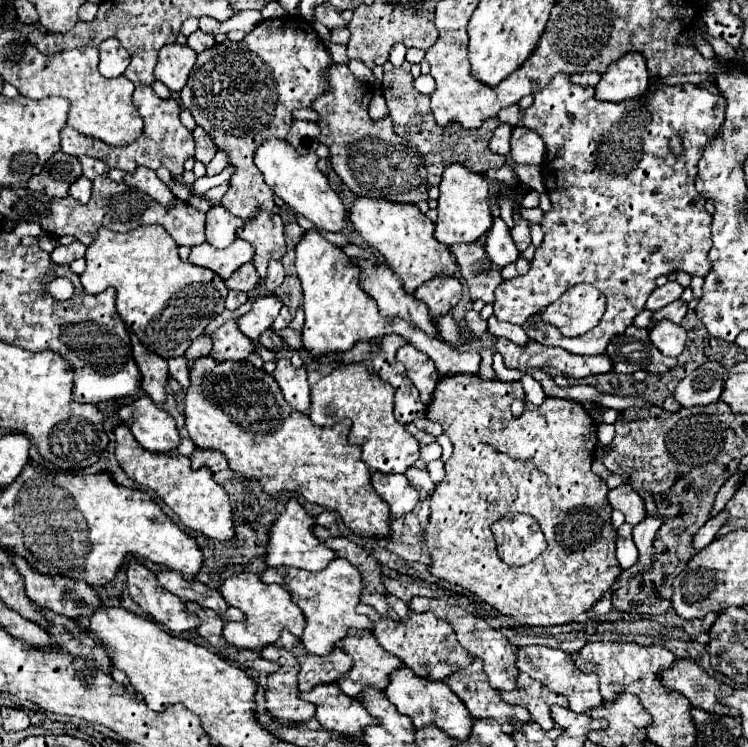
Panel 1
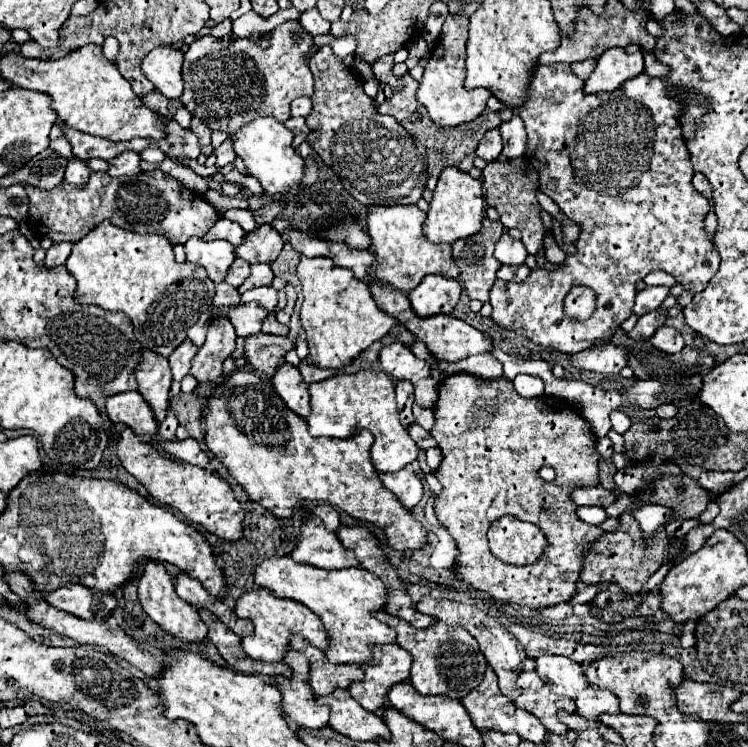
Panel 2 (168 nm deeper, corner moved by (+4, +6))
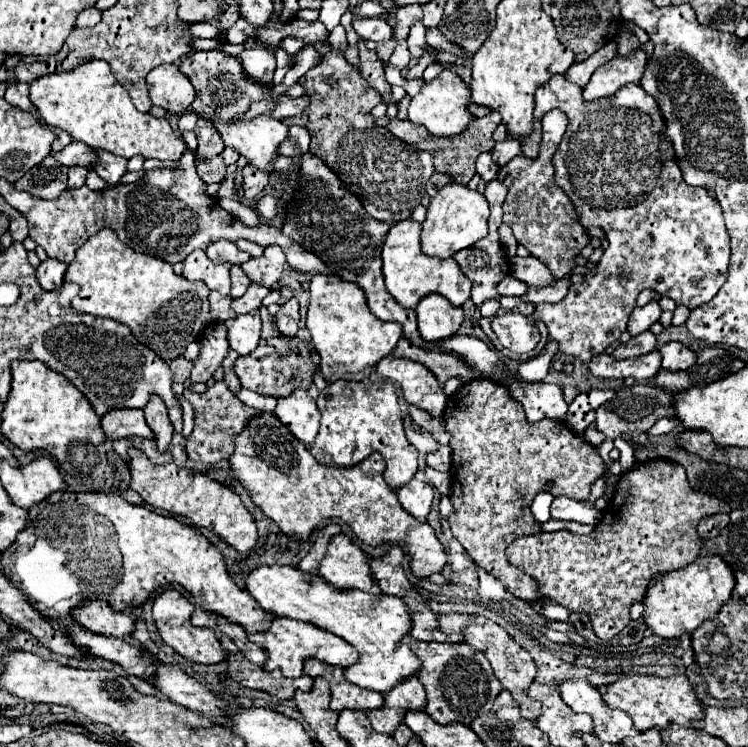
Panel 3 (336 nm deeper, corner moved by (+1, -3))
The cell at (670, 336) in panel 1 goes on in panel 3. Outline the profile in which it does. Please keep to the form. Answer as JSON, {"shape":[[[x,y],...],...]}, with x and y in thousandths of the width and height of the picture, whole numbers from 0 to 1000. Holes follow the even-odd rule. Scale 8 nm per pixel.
{"shape":[[[890,459],[885,467],[885,491],[890,497],[914,497],[930,486],[930,473],[914,465],[912,459]]]}

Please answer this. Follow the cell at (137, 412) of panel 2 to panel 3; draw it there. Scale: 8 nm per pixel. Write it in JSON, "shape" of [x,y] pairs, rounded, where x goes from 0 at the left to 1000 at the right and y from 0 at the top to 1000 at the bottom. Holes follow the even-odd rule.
{"shape":[[[155,548],[136,558],[136,577],[142,588],[163,588],[163,585],[195,585],[203,588],[203,577],[193,561],[190,548]]]}

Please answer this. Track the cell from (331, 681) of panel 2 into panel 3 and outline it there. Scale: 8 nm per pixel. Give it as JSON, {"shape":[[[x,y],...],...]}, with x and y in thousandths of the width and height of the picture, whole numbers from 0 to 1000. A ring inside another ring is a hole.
{"shape":[[[457,912],[444,917],[444,938],[441,949],[444,952],[495,952],[495,949],[508,949],[513,944],[513,933],[508,928],[489,928],[487,922],[479,922],[479,917]]]}

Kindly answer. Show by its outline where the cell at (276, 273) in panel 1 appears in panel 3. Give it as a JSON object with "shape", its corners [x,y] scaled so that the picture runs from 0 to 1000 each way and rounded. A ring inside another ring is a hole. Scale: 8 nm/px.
{"shape":[[[334,382],[332,390],[321,398],[321,400],[310,400],[310,416],[316,419],[334,419],[334,416],[342,416],[345,408],[350,406],[350,400],[361,392],[361,387],[350,384],[350,382]]]}

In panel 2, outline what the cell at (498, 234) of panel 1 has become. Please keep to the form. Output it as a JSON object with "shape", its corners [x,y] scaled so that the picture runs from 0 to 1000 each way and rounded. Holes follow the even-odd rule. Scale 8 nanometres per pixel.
{"shape":[[[672,313],[662,327],[662,345],[670,353],[699,353],[705,335],[699,332],[697,321],[686,321],[680,313]]]}

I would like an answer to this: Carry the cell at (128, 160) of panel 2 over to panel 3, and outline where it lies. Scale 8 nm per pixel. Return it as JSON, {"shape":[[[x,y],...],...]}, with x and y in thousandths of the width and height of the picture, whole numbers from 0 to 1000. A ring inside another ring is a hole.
{"shape":[[[128,199],[128,218],[126,218],[126,229],[147,248],[155,248],[160,242],[160,237],[168,232],[168,213],[158,210],[152,205],[144,205],[139,199]]]}

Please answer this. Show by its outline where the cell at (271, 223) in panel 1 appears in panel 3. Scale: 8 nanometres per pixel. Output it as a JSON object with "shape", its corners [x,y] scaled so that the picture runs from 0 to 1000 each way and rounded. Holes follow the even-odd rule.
{"shape":[[[364,328],[364,331],[353,333],[350,344],[324,352],[324,363],[329,363],[329,368],[334,371],[337,379],[366,387],[366,382],[372,379],[377,363],[380,363],[380,355],[382,355],[382,347],[380,347],[377,333]]]}

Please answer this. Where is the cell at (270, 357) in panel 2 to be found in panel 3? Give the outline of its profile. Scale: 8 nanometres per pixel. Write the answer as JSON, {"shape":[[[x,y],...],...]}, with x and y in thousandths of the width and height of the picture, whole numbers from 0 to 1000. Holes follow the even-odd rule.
{"shape":[[[364,451],[350,456],[334,475],[318,478],[313,486],[313,497],[324,518],[372,534],[390,529],[390,523],[396,521],[414,521],[425,489],[428,489],[428,478],[422,478],[417,459],[406,459],[388,451]]]}

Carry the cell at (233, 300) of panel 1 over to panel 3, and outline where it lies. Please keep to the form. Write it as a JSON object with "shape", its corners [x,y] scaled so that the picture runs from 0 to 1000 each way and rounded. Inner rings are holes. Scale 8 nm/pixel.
{"shape":[[[281,392],[281,422],[286,430],[305,430],[316,424],[316,419],[307,414],[310,398],[299,398],[294,392]]]}

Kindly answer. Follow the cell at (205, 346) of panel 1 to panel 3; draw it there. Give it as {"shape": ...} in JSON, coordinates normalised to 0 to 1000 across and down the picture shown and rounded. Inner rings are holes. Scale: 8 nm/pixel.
{"shape":[[[238,478],[233,483],[227,483],[227,494],[233,499],[233,510],[235,513],[249,513],[254,507],[254,497],[257,497],[257,483]]]}

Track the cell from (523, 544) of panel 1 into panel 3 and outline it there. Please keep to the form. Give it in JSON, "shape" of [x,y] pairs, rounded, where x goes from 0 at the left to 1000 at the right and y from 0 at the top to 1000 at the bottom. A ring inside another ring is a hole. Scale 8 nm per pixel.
{"shape":[[[869,614],[864,620],[850,620],[842,631],[829,636],[821,652],[821,663],[807,679],[805,695],[799,697],[791,716],[765,716],[762,711],[703,716],[684,724],[676,735],[676,743],[684,756],[698,762],[719,780],[719,794],[725,799],[754,810],[762,818],[783,821],[791,831],[794,847],[805,858],[816,858],[840,837],[842,810],[861,799],[869,772],[912,762],[930,751],[941,730],[941,722],[930,711],[933,700],[941,692],[976,684],[976,676],[971,676],[960,665],[925,657],[917,644],[917,631],[909,620],[890,614]]]}

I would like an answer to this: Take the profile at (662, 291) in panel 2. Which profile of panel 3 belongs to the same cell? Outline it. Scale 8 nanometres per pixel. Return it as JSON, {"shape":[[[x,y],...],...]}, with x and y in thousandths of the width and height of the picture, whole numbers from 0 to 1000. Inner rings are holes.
{"shape":[[[869,403],[864,411],[850,411],[840,430],[840,446],[848,451],[848,448],[856,448],[858,443],[866,443],[869,435],[874,435],[880,430],[882,419],[885,419],[885,414],[882,414],[880,403]]]}

